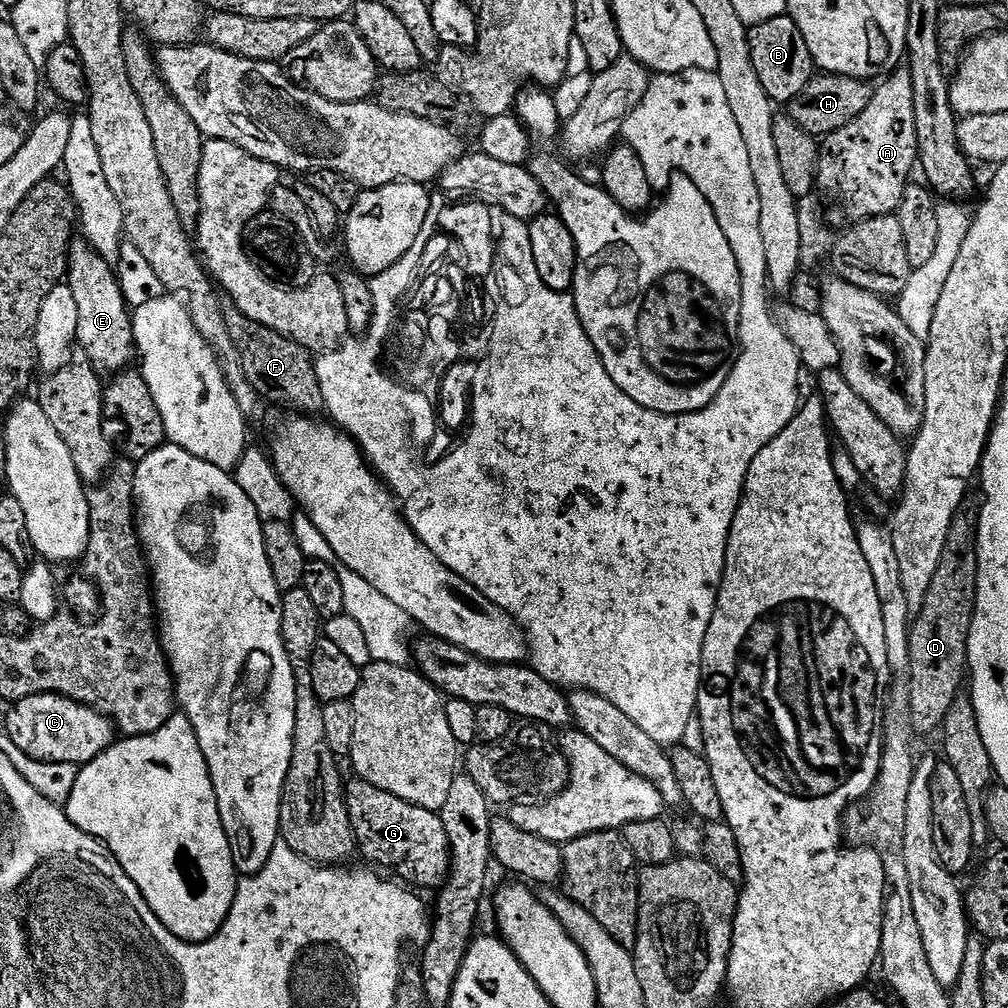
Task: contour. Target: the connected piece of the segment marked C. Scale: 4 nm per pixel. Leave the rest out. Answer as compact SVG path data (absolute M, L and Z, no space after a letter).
M56 692L27 696L15 701L9 708L12 709L9 710L8 717L4 720L4 728L8 731L7 743L18 746L22 754L42 762L70 762L83 766L89 764L94 758L98 758L98 754L105 752L118 739L118 729L109 717L90 706L79 704L77 700L60 696Z

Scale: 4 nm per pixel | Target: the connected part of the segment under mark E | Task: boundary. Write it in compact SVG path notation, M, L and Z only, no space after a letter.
M87 242L73 243L68 253L66 283L74 290L74 302L78 302L76 344L79 351L88 355L88 361L101 374L127 369L138 353L132 333L132 312L124 300L113 265L104 261Z

